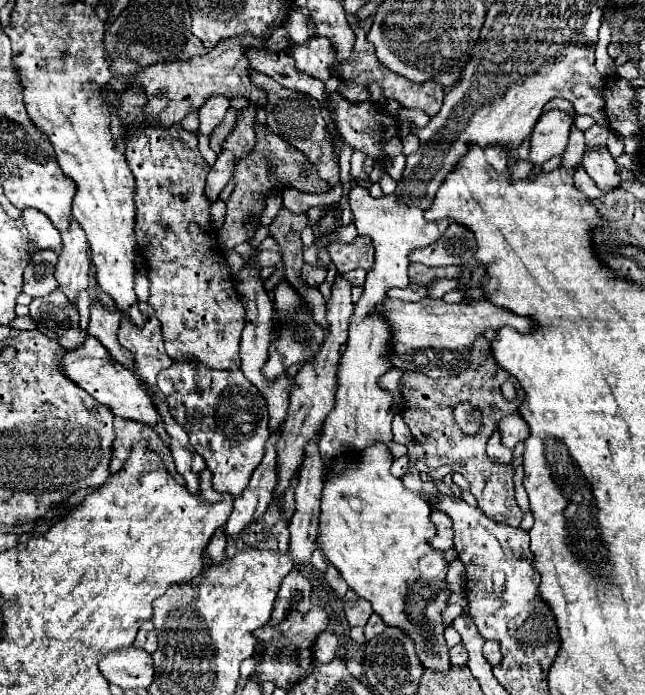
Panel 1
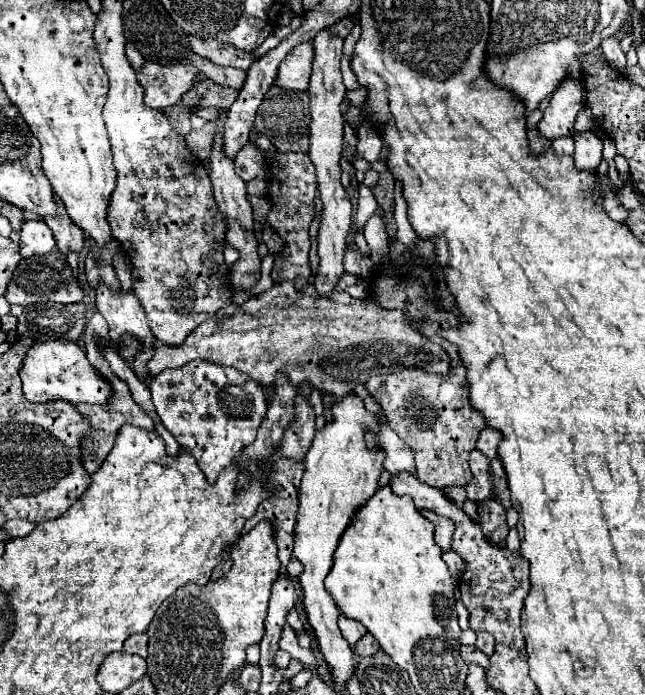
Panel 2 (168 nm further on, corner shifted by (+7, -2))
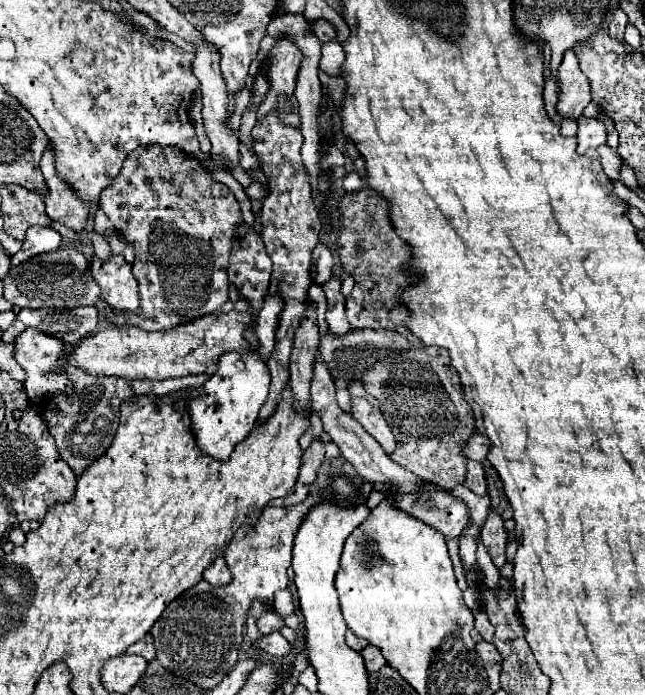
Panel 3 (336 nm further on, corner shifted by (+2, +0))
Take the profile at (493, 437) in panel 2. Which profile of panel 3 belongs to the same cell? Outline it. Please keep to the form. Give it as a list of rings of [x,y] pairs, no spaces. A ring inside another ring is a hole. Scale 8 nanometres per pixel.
[[[474,432],[466,446],[464,446],[464,456],[468,460],[478,460],[478,462],[484,462],[486,456],[488,456],[488,448],[490,448],[490,440],[478,432]]]

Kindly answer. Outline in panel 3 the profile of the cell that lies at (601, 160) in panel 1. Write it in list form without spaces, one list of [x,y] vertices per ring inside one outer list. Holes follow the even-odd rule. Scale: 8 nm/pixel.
[[[578,118],[578,154],[584,154],[588,148],[598,148],[606,144],[606,128],[598,118]]]

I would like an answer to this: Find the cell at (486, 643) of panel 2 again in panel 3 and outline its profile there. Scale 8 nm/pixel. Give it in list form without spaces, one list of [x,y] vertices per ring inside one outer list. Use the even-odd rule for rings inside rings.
[[[476,606],[472,612],[474,612],[474,618],[476,618],[476,630],[482,634],[484,640],[492,642],[492,638],[494,638],[494,626],[488,622],[486,612],[480,606]]]

